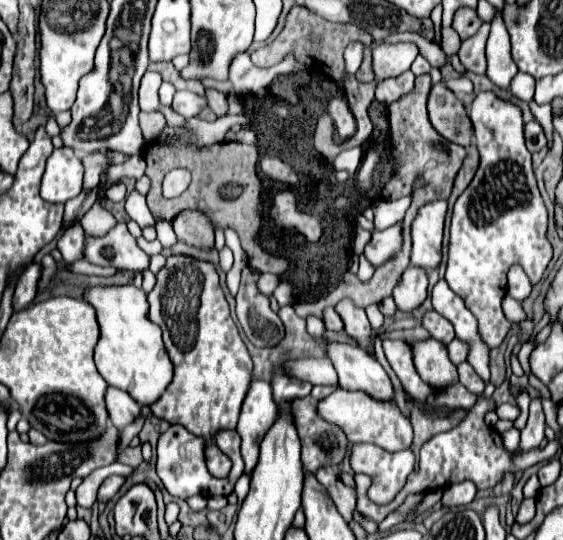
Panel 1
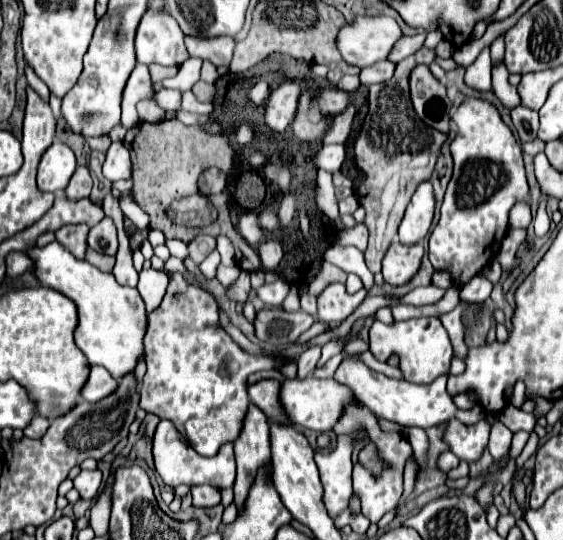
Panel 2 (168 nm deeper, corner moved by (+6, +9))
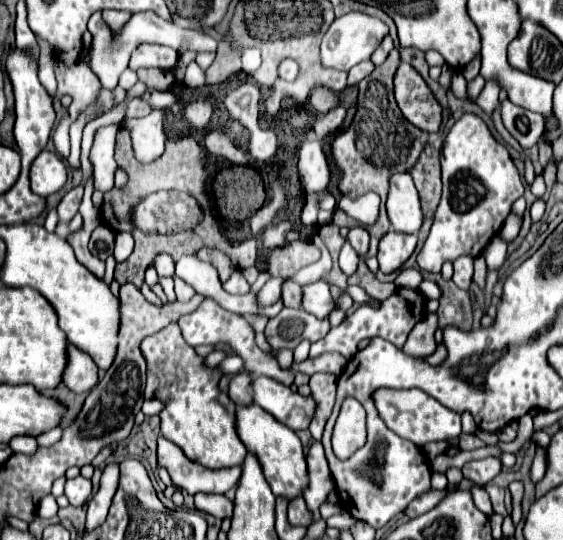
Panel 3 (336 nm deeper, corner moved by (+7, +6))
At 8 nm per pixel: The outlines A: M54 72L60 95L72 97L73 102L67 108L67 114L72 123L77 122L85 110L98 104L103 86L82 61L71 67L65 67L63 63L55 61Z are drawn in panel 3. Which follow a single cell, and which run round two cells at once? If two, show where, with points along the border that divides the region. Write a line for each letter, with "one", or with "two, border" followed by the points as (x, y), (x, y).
A: one

